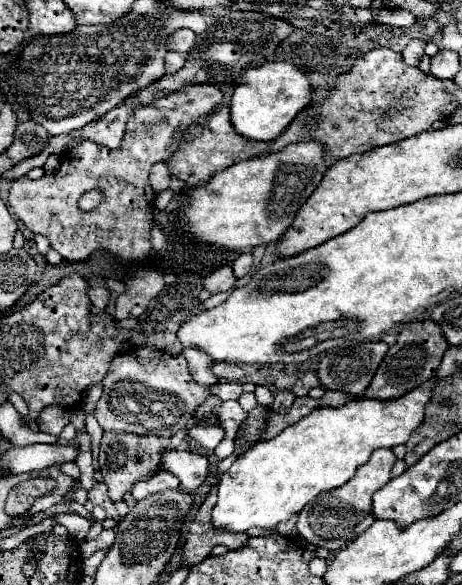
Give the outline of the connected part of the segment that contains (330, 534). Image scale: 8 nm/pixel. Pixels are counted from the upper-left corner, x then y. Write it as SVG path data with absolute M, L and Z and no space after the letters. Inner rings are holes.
M389 448L375 450L371 454L369 462L361 464L355 472L355 476L347 484L321 492L315 500L311 500L311 504L307 504L303 508L303 512L299 512L299 518L297 518L299 536L303 540L307 540L309 544L327 548L331 552L341 550L347 544L351 544L353 538L357 536L355 534L357 524L371 512L371 496L389 482L389 472L391 472L393 464L395 464L395 456Z

